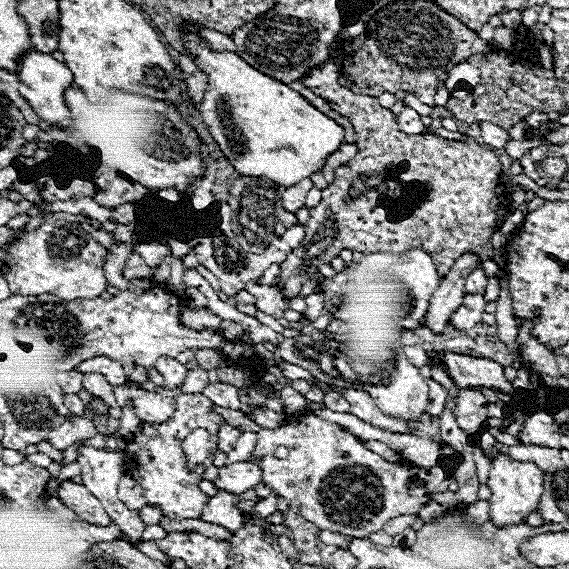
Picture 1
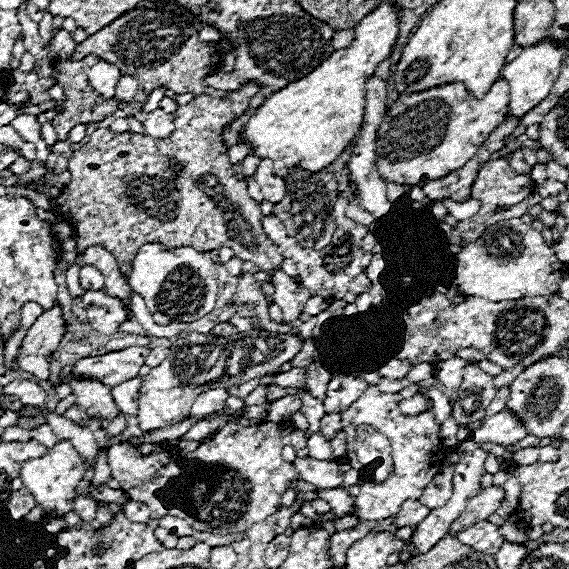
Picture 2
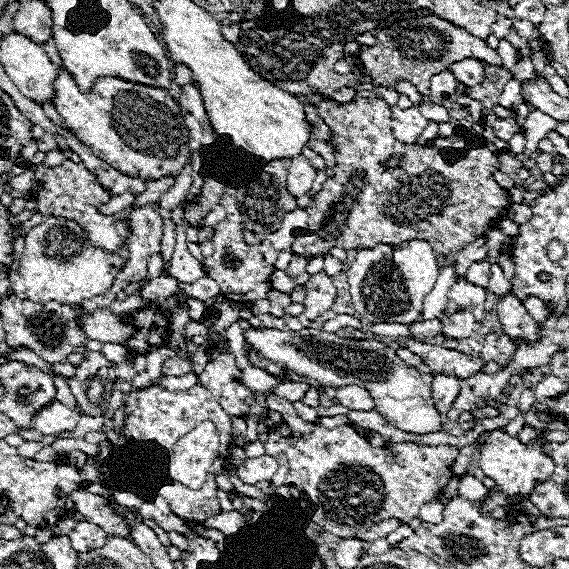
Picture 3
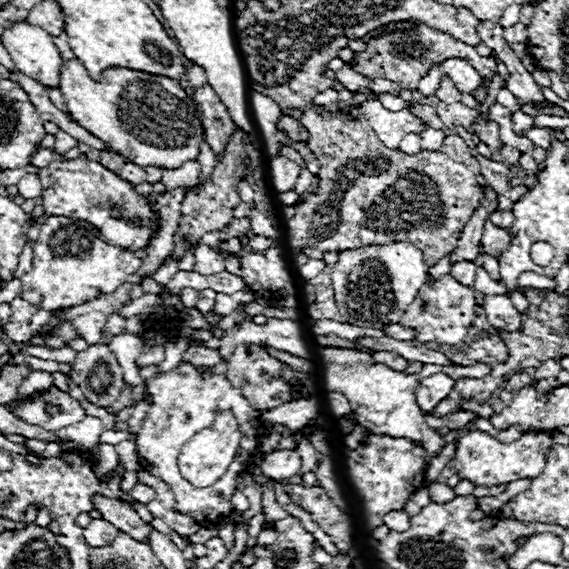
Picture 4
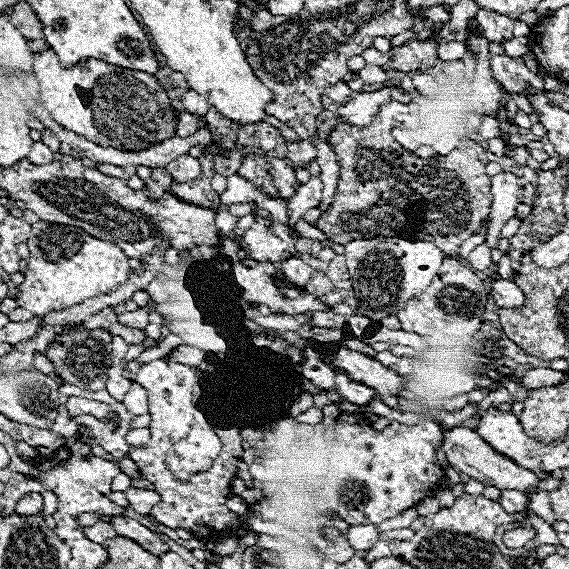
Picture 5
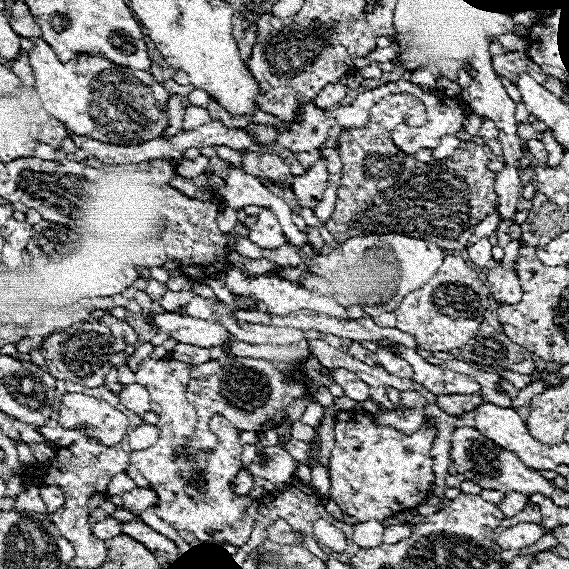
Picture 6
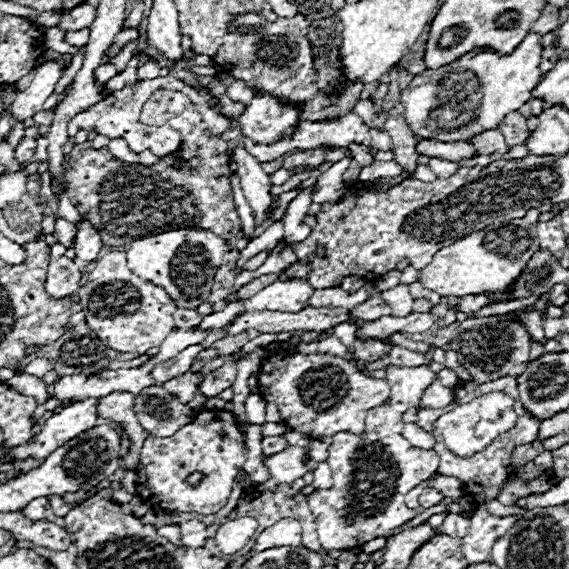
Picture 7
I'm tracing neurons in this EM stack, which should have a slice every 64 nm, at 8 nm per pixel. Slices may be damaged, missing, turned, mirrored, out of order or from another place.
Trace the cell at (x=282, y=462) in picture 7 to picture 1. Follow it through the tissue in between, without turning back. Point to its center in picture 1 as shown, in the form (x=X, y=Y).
(x=238, y=478)

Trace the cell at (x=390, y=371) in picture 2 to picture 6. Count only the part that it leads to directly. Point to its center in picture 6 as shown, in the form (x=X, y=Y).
(x=191, y=355)

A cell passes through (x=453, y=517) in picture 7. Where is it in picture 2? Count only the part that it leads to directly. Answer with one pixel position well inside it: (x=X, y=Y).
(x=484, y=537)

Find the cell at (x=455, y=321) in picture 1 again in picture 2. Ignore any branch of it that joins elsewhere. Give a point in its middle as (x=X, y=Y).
(x=105, y=315)

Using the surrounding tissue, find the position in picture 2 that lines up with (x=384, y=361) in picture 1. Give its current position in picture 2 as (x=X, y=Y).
(x=184, y=361)

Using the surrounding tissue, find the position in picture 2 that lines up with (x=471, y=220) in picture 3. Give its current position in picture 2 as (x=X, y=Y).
(x=97, y=220)

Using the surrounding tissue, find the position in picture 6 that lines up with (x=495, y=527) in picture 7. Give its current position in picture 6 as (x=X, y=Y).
(x=73, y=527)

